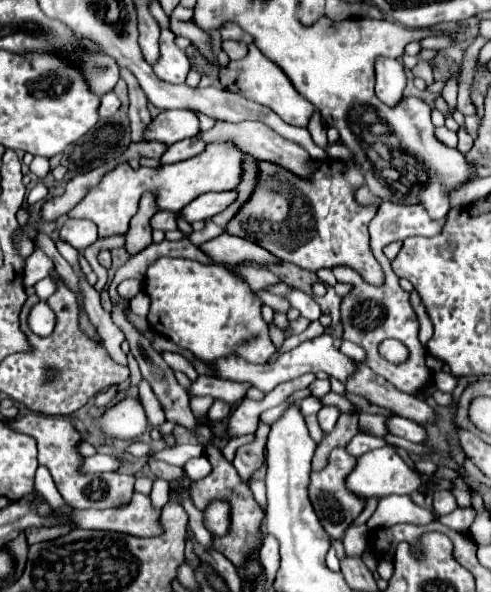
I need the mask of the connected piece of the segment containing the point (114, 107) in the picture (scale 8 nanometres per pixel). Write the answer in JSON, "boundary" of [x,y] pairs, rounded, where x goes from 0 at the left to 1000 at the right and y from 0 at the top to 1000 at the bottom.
{"boundary":[[[224,154],[224,157],[216,157],[216,160],[204,167],[200,191],[204,191],[204,198],[224,198],[224,194],[232,194],[232,191],[240,188],[240,181],[244,181],[244,171],[240,171],[236,157]]]}

